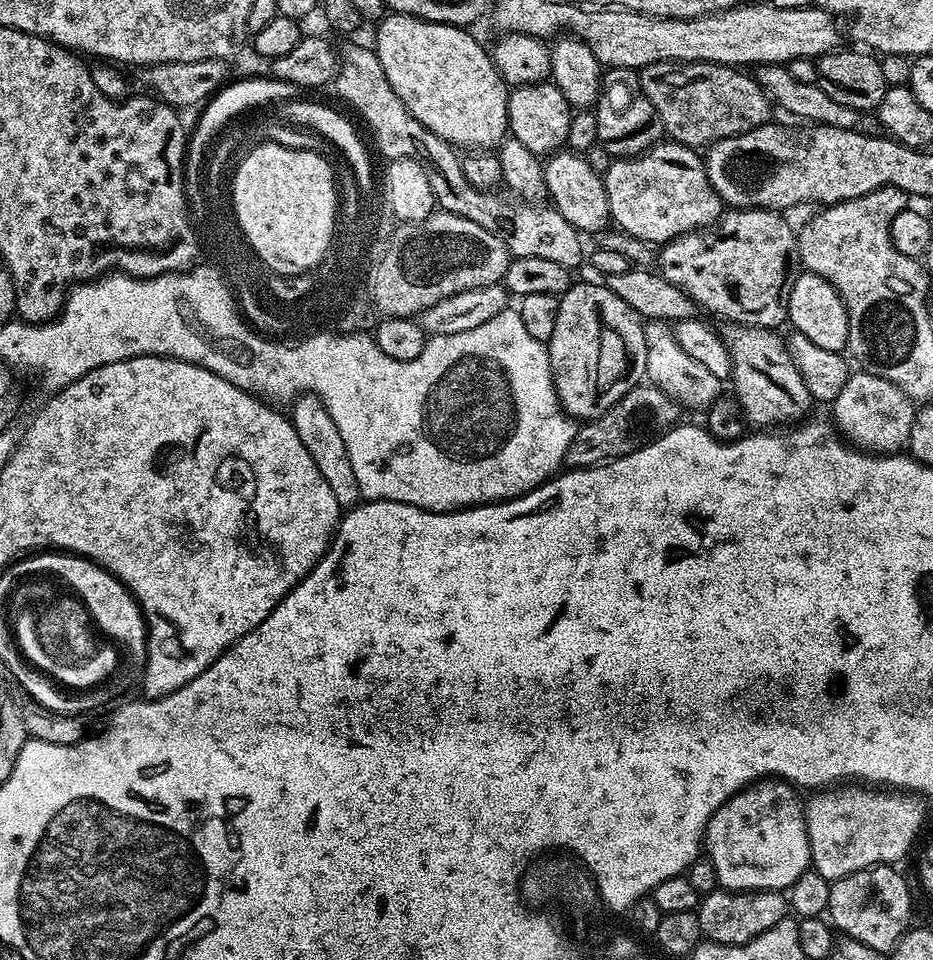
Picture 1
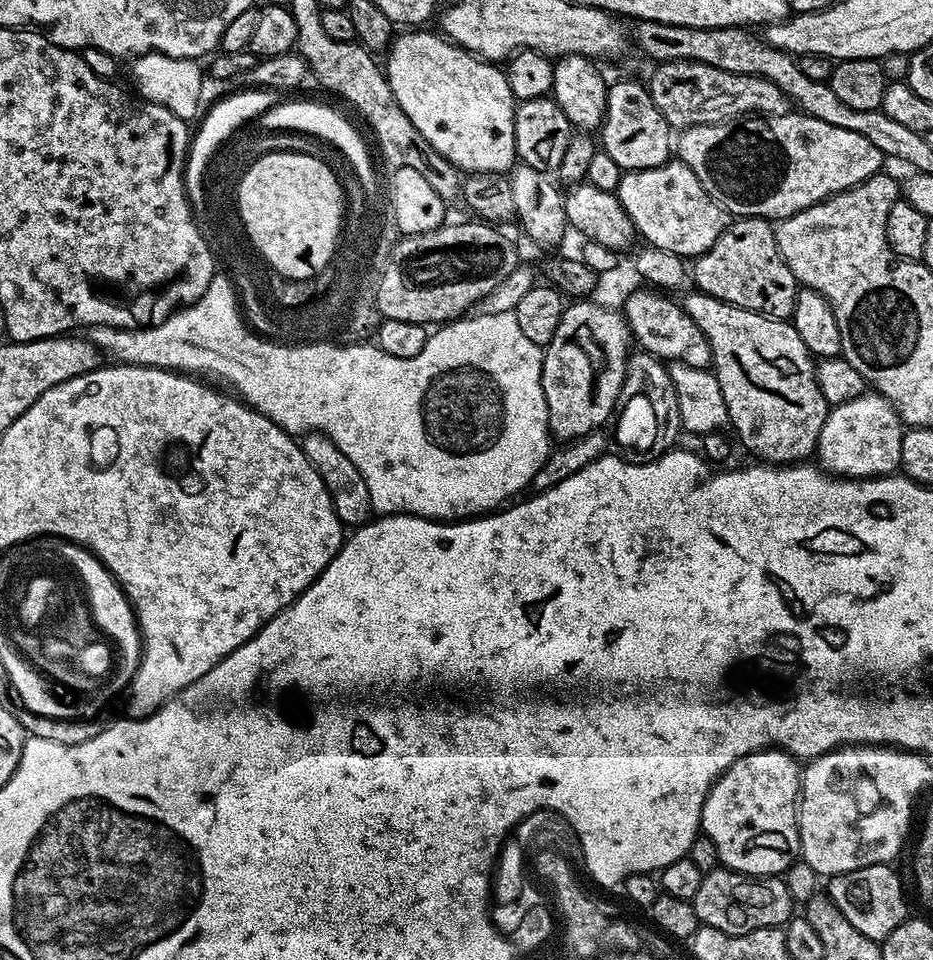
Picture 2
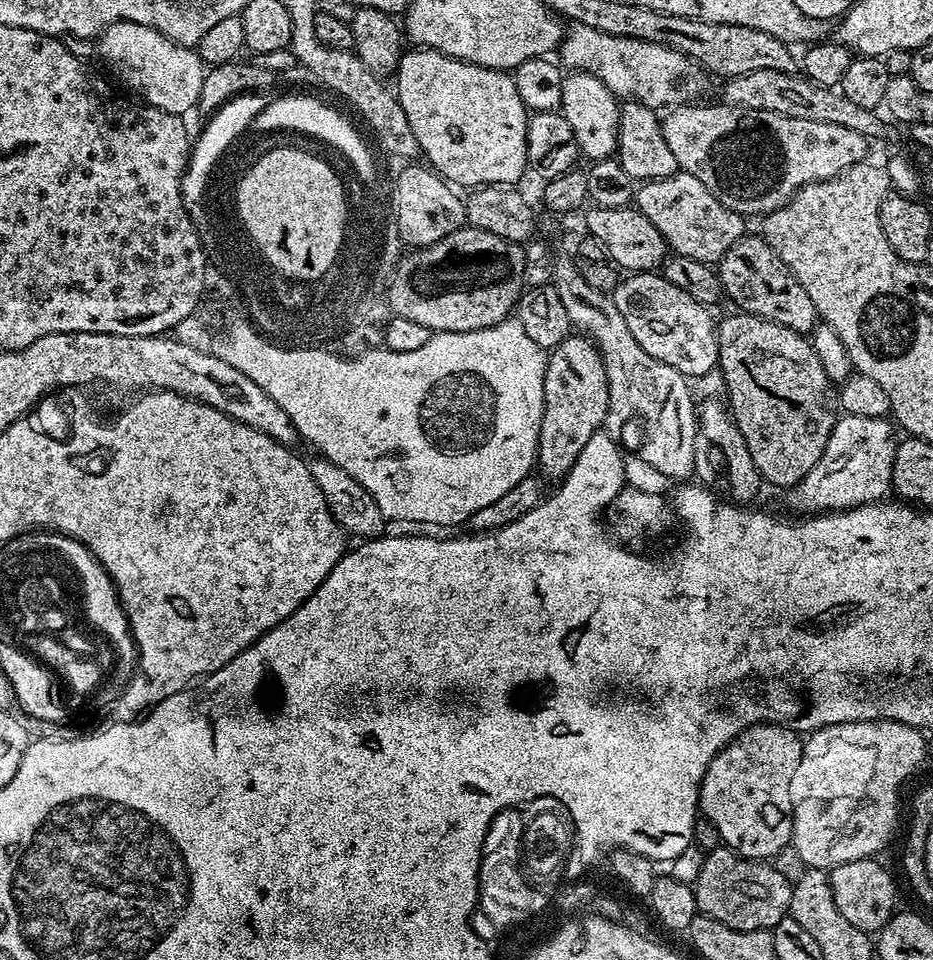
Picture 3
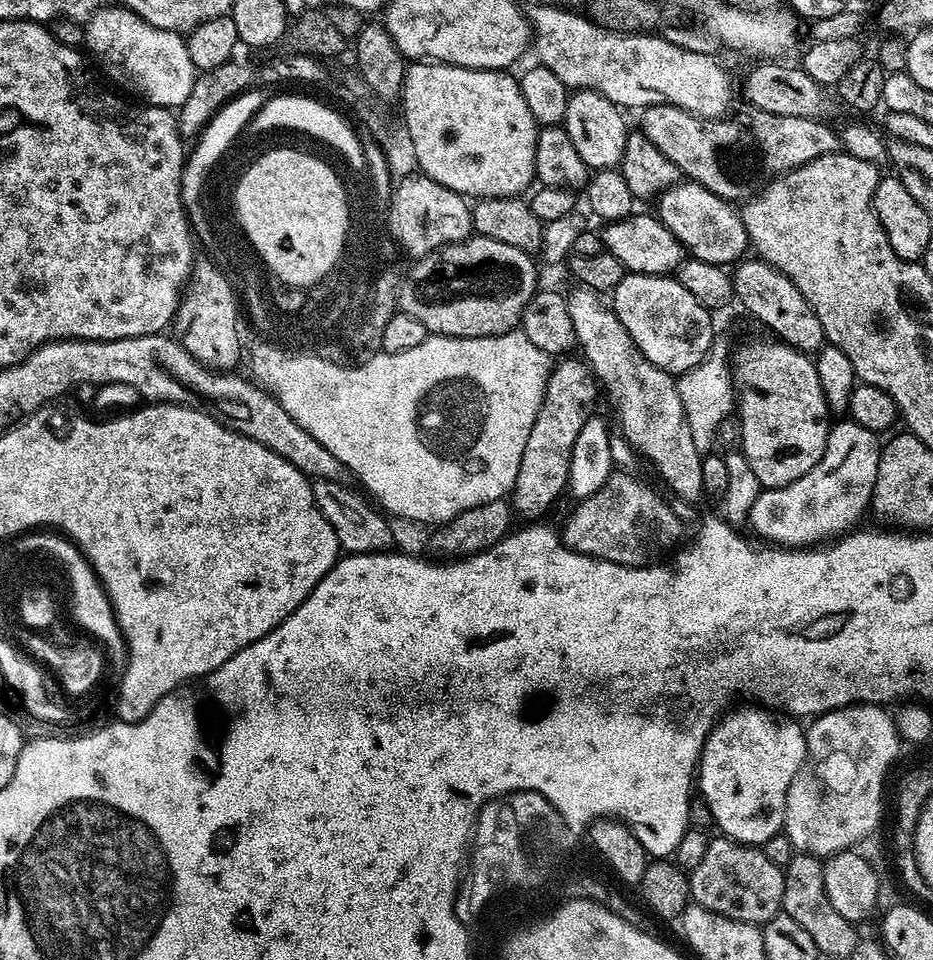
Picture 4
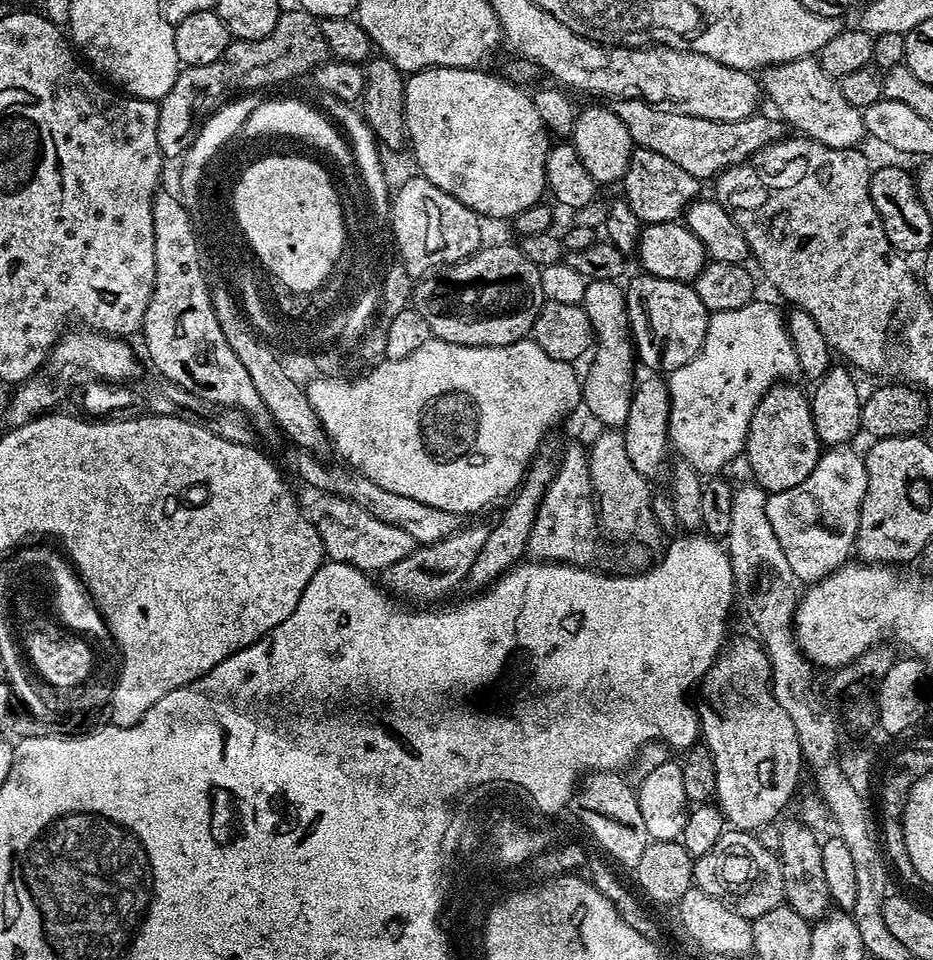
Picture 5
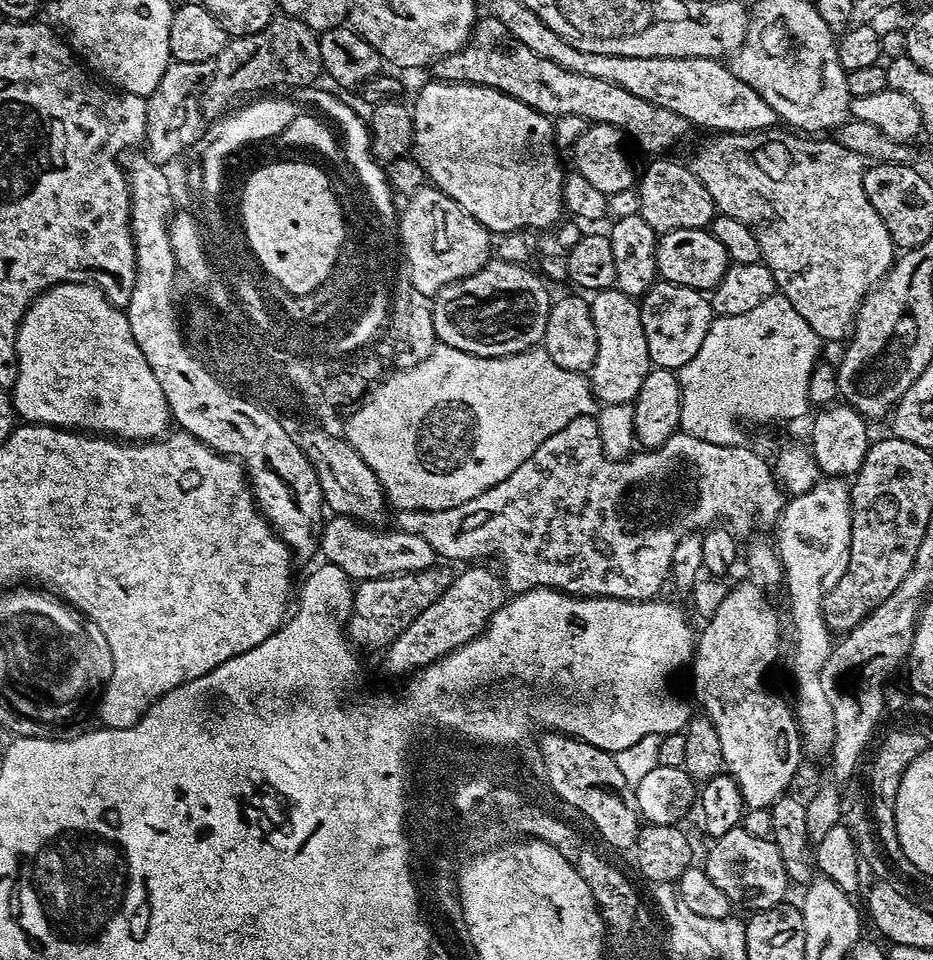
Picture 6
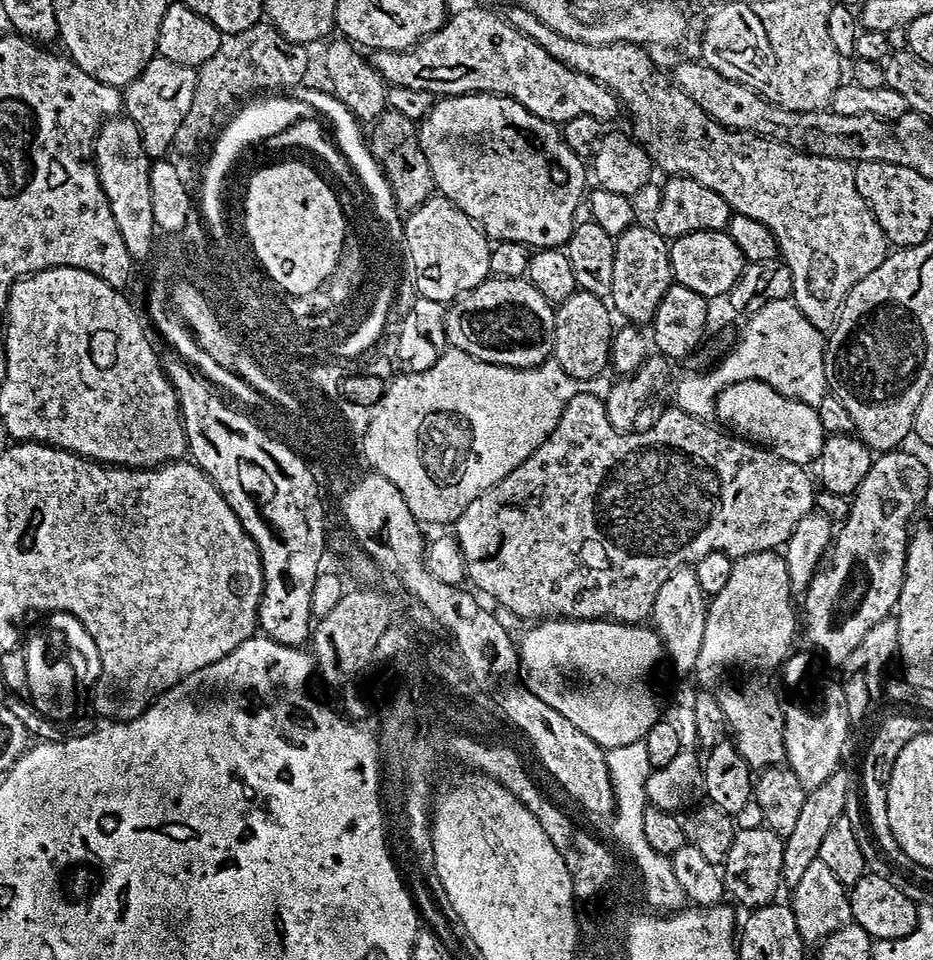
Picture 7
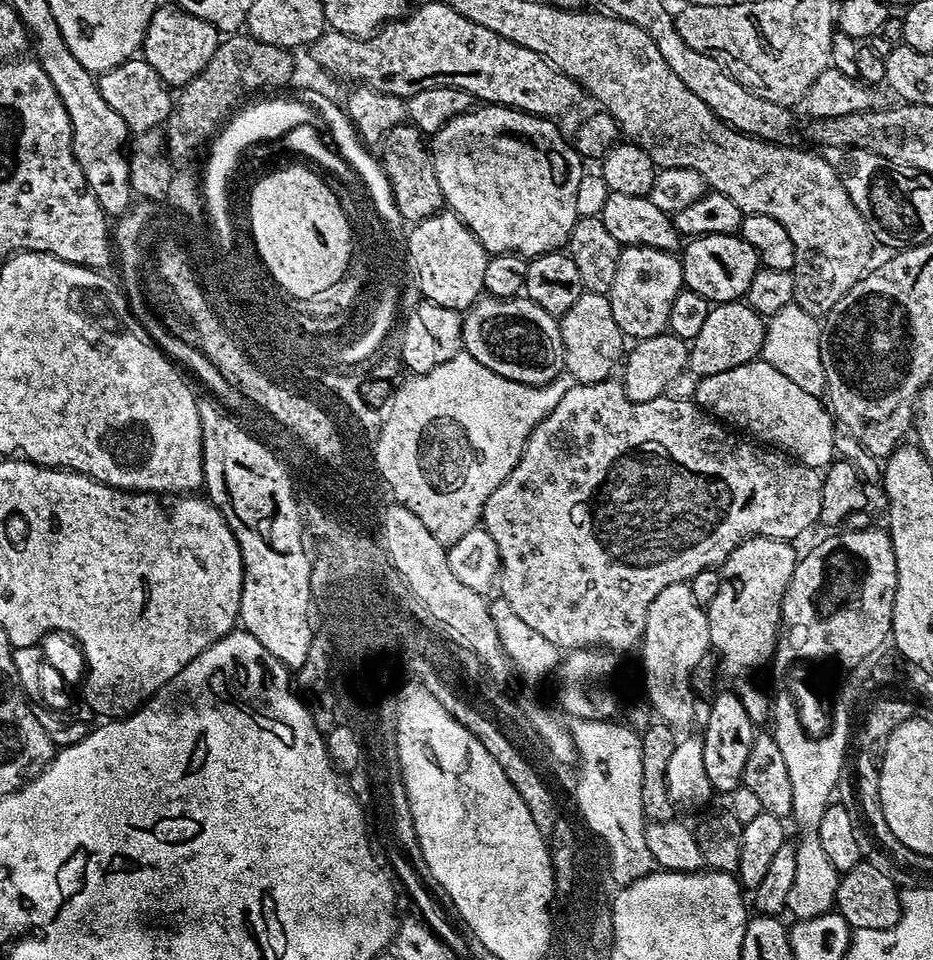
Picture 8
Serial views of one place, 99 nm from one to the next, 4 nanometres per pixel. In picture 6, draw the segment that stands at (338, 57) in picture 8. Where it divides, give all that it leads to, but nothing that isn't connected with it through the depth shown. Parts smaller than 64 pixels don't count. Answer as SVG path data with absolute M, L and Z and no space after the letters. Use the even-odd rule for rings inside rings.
M491 14L485 15L485 20L484 17L477 19L468 41L454 54L435 61L435 68L435 79L447 80L449 84L481 84L483 88L496 88L549 118L578 114L578 118L593 124L614 126L631 143L633 140L642 151L652 152L648 154L671 153L668 151L690 131L688 120L682 118L682 114L674 114L674 110L666 110L654 102L646 102L646 98L638 98L638 94L630 94L630 90L622 90L622 86L614 86L614 82L606 82L603 78L589 78L586 74L574 74L574 70L566 70L566 66L558 66L558 62L550 62L550 58L534 54L530 46L518 42L518 38L514 38L510 30L506 30L506 26L502 26L502 22L498 22L498 18Z

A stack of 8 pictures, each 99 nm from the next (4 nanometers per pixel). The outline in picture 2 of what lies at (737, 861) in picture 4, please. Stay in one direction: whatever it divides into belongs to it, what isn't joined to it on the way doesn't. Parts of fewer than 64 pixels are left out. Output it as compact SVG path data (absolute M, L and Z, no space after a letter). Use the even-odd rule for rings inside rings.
M723 866L704 873L702 886L698 886L698 894L694 894L691 903L694 914L697 915L699 923L703 927L722 930L731 936L750 934L754 930L762 930L763 928L779 928L787 924L794 915L792 895L780 876L747 876Z

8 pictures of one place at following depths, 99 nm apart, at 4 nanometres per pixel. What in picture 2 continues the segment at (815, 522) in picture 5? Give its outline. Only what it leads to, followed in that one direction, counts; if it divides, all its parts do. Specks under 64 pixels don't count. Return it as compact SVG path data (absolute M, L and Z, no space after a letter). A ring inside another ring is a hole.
M865 392L850 402L837 404L830 411L821 430L816 449L819 465L840 478L872 479L891 475L899 469L904 423L883 395Z

